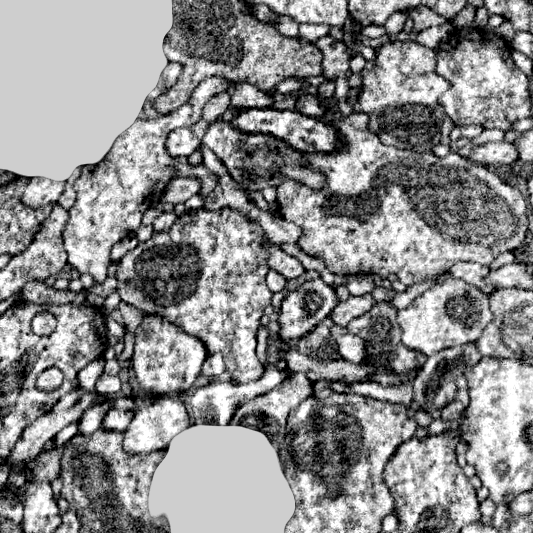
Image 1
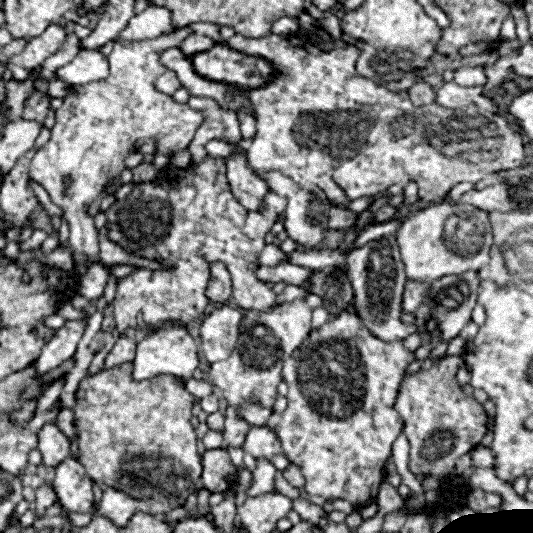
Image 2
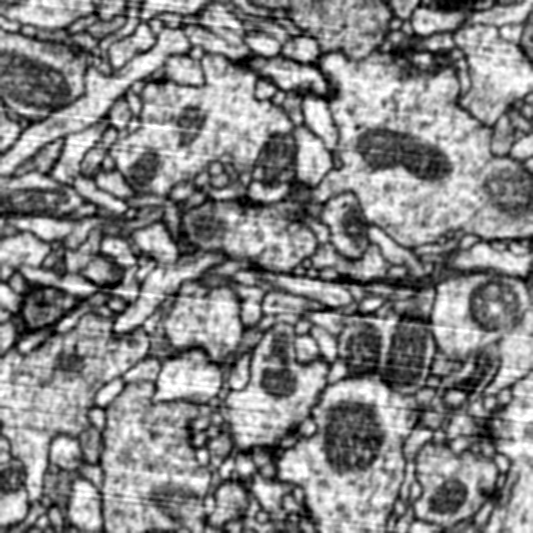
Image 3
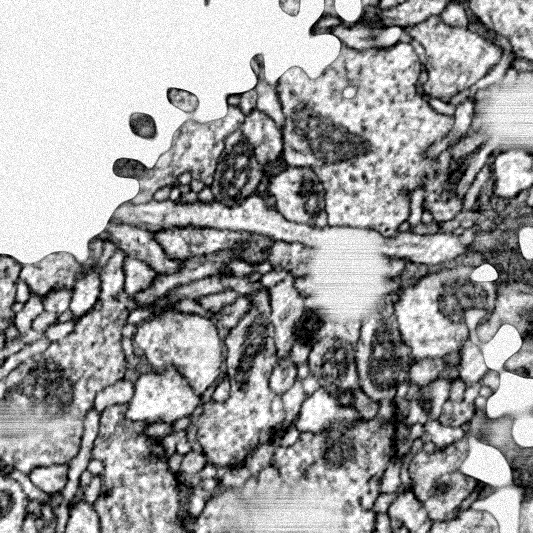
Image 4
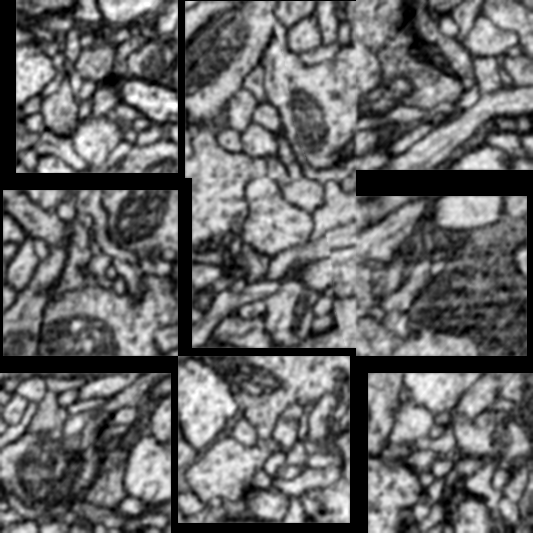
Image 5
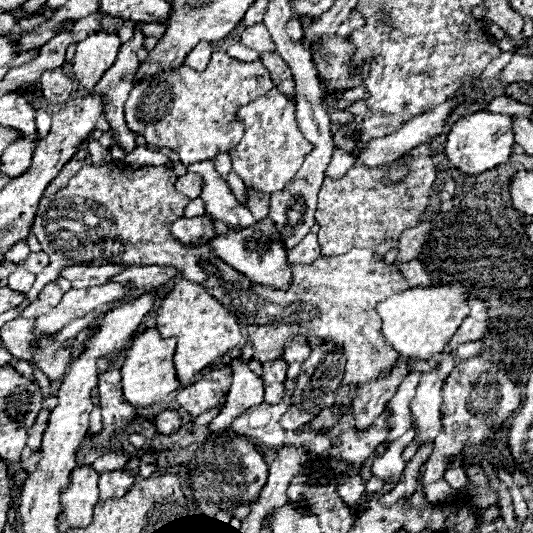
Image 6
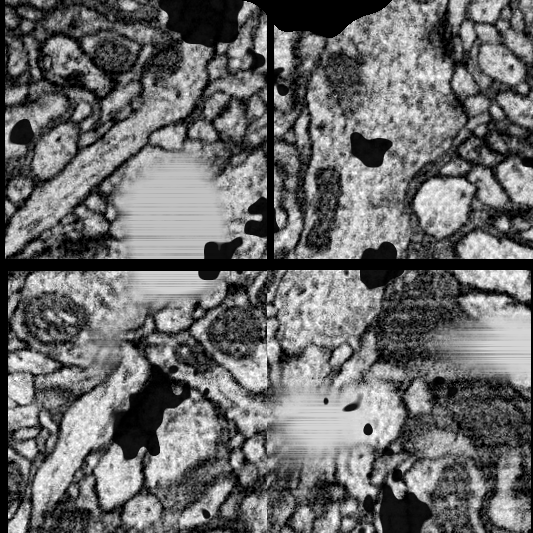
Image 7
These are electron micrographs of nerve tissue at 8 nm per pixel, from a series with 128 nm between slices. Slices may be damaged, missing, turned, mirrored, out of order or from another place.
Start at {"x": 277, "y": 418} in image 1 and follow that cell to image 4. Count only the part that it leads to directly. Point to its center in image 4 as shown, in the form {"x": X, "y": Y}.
{"x": 228, "y": 432}

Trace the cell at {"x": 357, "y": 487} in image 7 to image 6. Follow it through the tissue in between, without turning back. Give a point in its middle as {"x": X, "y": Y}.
{"x": 335, "y": 299}

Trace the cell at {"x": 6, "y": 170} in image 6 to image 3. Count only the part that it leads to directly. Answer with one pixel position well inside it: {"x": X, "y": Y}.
{"x": 66, "y": 170}

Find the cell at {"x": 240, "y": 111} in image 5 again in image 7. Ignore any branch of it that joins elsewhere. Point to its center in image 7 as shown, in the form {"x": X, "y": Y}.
{"x": 219, "y": 67}

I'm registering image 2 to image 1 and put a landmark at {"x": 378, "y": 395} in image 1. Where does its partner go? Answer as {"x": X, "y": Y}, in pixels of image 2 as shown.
{"x": 383, "y": 319}

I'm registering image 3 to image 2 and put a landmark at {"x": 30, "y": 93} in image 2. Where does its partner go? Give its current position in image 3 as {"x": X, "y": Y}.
{"x": 117, "y": 84}

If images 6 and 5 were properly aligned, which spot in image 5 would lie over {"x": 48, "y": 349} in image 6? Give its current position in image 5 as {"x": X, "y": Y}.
{"x": 50, "y": 470}

